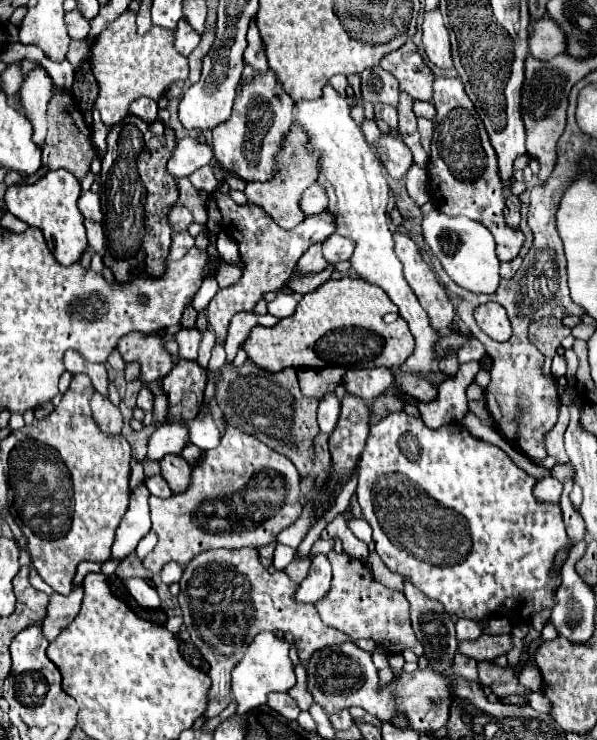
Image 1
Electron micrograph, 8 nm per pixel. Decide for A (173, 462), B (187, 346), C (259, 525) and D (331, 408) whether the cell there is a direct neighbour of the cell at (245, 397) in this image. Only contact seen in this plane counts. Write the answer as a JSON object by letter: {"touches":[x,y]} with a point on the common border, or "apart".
{"A":"apart","B":"apart","C":{"touches":[267,445]},"D":{"touches":[316,416]}}

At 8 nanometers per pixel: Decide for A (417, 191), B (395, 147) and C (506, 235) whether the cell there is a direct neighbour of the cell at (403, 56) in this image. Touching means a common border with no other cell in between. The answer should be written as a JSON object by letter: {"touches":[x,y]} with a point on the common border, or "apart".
{"A":"apart","B":"apart","C":{"touches":[432,89]}}

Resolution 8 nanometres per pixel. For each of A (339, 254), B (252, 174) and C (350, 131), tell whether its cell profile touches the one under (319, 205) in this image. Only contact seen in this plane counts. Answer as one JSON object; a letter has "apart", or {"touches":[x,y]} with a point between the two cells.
{"A":"apart","B":"apart","C":{"touches":[326,193]}}

